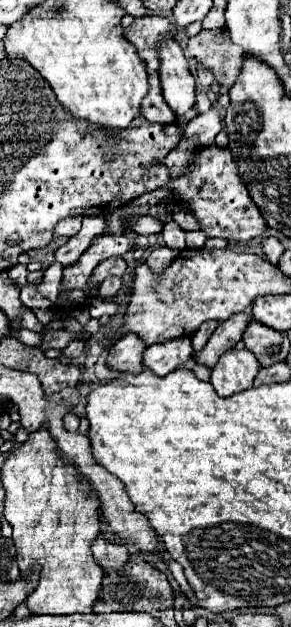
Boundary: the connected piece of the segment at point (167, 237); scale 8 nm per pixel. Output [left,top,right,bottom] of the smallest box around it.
[162,221,186,251]

